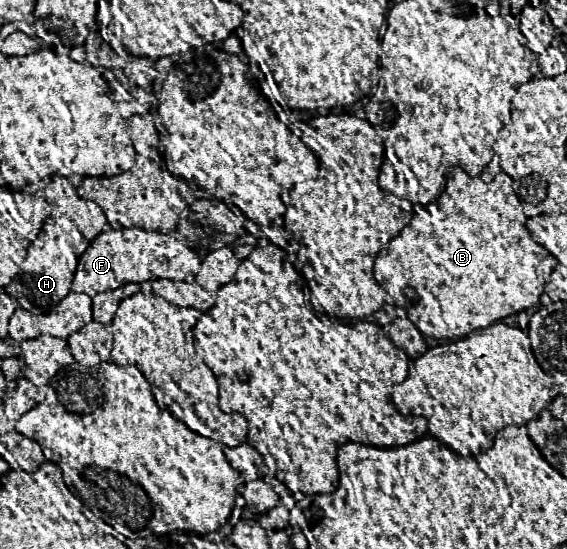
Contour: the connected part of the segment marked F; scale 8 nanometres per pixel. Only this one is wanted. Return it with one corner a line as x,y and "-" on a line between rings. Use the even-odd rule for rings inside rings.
141,228
107,230
101,236
97,236
89,244
89,248
79,256
77,268
73,272
71,290
95,296
99,292
119,288
127,282
143,282
143,280
153,280
153,278
191,282
195,280
199,272
199,264
201,262
197,254
173,236
147,232

